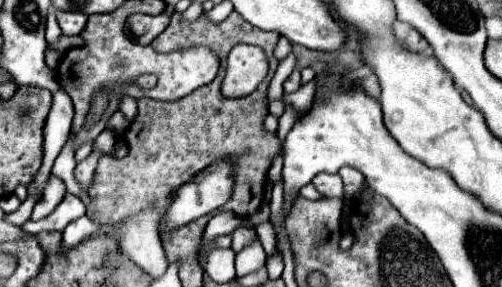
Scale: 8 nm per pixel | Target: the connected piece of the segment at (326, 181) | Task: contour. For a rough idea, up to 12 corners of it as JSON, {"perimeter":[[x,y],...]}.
{"perimeter":[[318,174],[312,184],[322,196],[342,198],[338,174]]}

